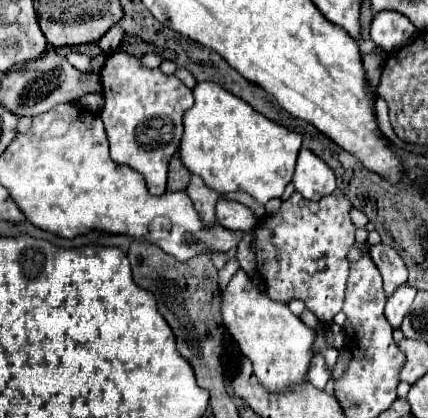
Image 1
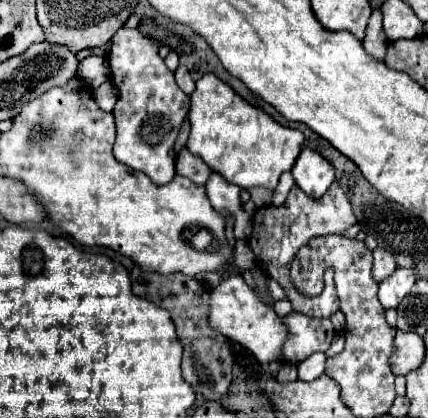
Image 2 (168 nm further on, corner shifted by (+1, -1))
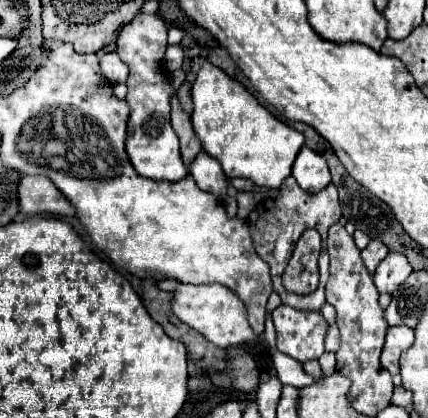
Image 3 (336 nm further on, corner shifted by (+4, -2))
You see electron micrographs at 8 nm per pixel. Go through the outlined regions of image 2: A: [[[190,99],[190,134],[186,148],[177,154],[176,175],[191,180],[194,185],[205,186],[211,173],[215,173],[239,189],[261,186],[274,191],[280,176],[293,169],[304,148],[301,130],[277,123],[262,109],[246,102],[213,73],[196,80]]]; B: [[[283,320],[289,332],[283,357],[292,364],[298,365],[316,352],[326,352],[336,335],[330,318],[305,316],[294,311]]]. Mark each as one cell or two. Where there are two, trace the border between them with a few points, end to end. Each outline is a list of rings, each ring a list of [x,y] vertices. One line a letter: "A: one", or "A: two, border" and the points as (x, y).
A: two, border (186, 149), (199, 157), (212, 172)
B: one

